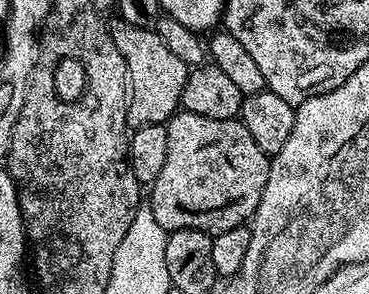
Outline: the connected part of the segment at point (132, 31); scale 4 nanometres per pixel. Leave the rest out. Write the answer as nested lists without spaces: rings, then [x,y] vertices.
[[[119,17],[108,24],[114,45],[126,61],[128,70],[128,126],[135,129],[154,125],[167,124],[180,107],[182,89],[186,85],[189,73],[187,63],[178,61],[178,56],[166,49],[166,41],[156,35],[155,30],[146,27],[135,27]]]

